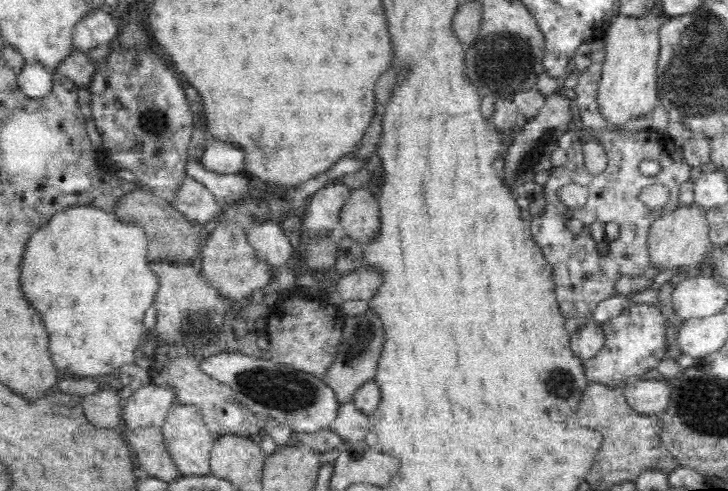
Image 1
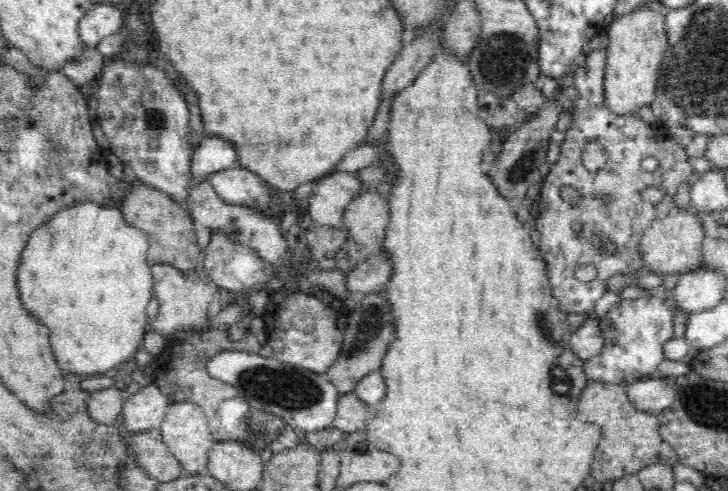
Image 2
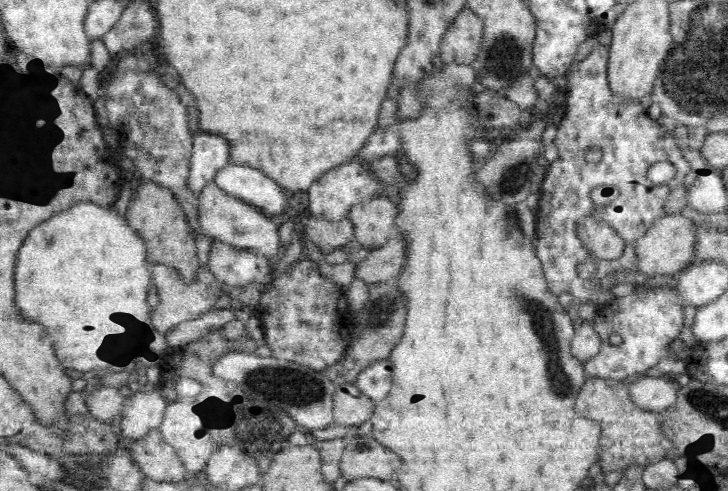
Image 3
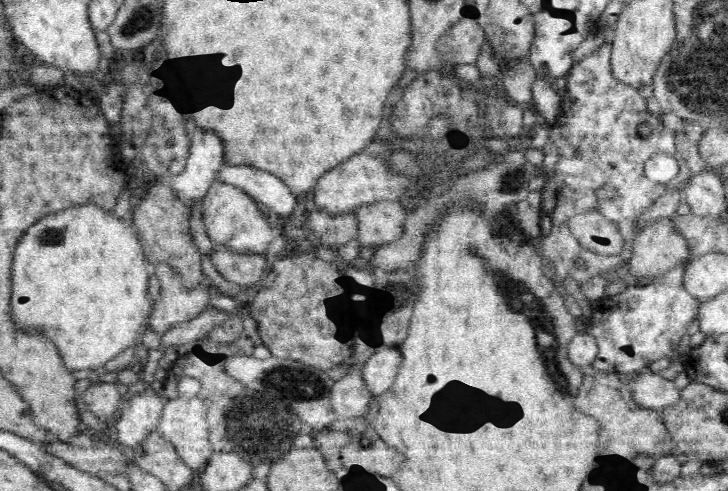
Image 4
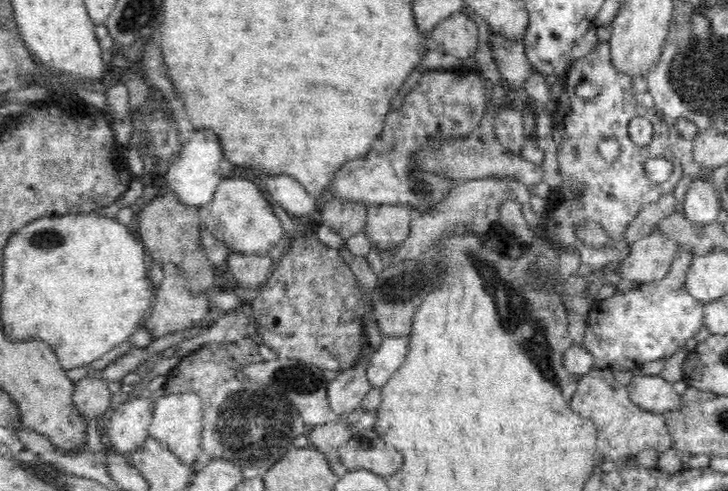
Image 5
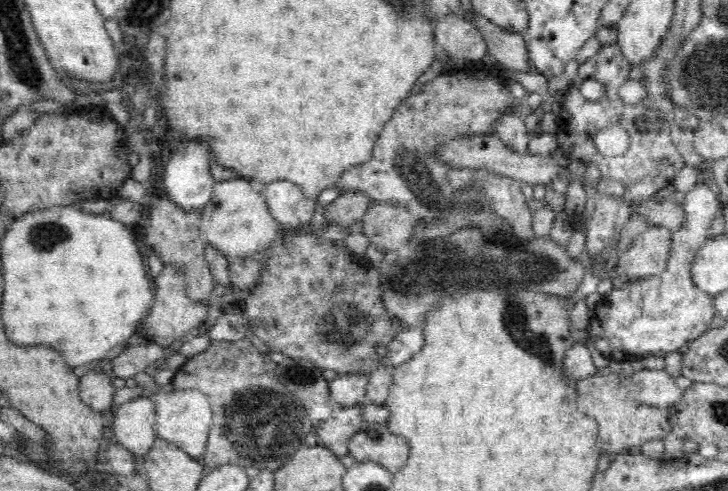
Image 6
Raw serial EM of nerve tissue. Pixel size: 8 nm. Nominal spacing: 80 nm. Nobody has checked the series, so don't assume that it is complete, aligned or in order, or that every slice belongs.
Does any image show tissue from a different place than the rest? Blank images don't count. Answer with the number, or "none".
none

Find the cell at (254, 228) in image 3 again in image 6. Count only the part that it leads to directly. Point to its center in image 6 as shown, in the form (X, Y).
(237, 223)

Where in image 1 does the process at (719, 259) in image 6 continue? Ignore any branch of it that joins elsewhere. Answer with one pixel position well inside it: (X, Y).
(695, 298)

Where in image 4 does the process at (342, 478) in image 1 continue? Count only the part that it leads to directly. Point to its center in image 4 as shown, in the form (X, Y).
(366, 453)

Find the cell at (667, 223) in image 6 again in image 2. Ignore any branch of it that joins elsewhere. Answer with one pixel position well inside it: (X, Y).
(719, 253)

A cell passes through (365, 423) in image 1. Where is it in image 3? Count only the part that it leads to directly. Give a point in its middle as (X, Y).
(351, 408)

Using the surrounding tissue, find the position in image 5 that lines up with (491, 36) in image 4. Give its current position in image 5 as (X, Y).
(488, 32)

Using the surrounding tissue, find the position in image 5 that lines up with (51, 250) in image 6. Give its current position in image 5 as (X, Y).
(47, 252)

